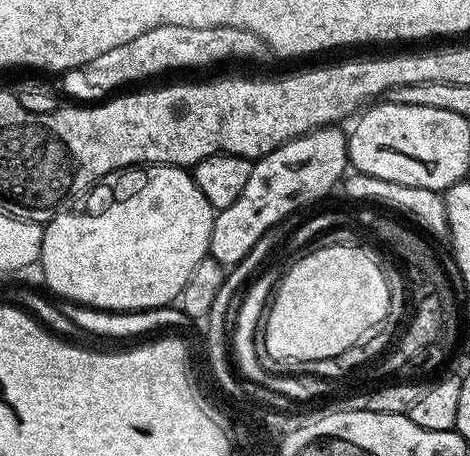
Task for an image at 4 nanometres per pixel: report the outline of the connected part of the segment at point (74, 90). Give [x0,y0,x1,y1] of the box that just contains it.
[63,24,266,102]

